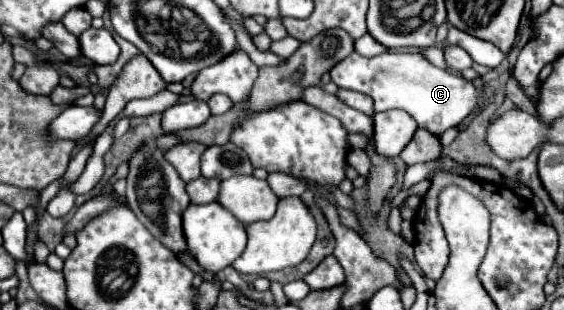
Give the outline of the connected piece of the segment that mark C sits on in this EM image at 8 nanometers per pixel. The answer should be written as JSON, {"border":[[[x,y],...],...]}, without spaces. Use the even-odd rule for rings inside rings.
{"border":[[[357,52],[349,54],[349,58],[341,60],[333,70],[329,72],[331,80],[339,88],[363,92],[373,98],[375,112],[401,108],[409,112],[419,126],[425,126],[425,130],[433,134],[441,134],[451,126],[457,126],[463,122],[471,112],[485,110],[489,104],[493,104],[495,90],[489,86],[475,88],[473,82],[433,66],[421,52],[383,52],[373,58],[365,58]]]}

